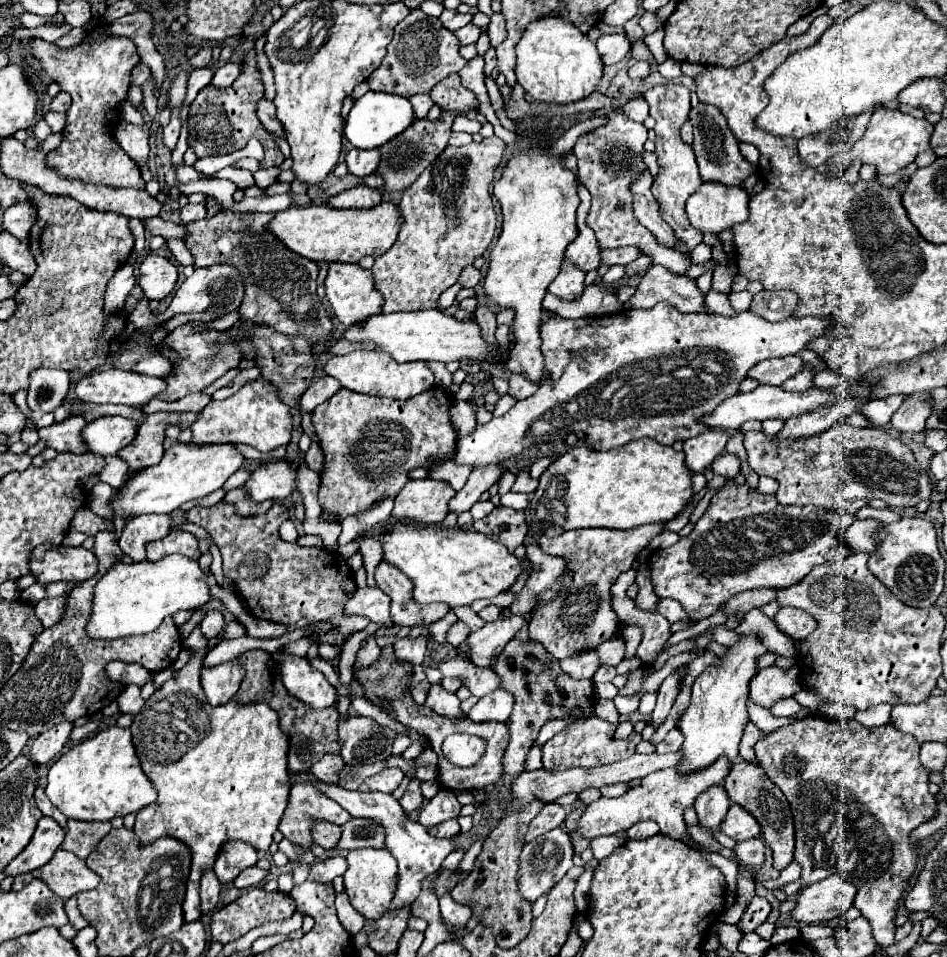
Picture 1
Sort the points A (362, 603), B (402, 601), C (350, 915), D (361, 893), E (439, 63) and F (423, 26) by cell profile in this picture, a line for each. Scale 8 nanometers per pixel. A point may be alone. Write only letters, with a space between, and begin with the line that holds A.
A
B
C
D
E F

